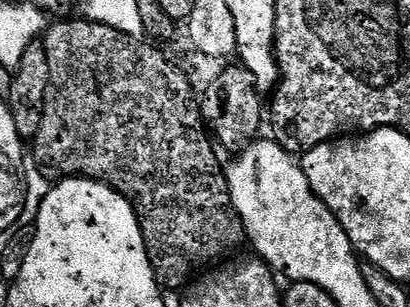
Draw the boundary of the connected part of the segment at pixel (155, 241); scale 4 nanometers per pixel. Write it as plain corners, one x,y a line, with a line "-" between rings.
69,19
58,20
61,21
58,25
50,24
43,34
45,50
47,51
47,67
49,68
49,86
45,96
43,123
39,123
39,131
31,141
31,161
49,179
86,177
92,181
102,181
103,184
110,185
116,193
128,199
137,216
139,227
143,231
143,243
147,247
149,262
158,285
165,291
184,290
198,274
216,266
222,259
233,255
228,255
228,253
235,252
240,247
241,241
243,245
246,240
245,228
235,211
235,203
229,194
229,184
223,172
223,165
217,162
218,150
215,148
210,134
203,128
201,107
198,98
196,96
193,98
193,85
189,82
188,75
175,62
168,61
157,50
160,48
156,44
141,37
132,37
115,27
107,27
98,21
88,19
80,19
81,21
65,20

